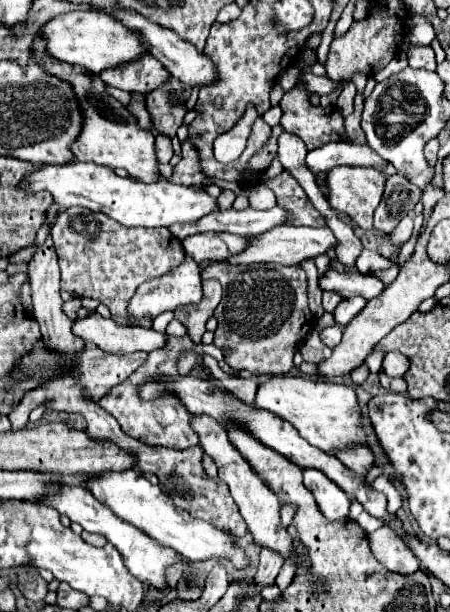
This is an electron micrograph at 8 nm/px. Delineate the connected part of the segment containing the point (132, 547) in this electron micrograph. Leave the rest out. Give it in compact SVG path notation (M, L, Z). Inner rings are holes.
M67 489L67 493L61 493L59 497L55 497L55 501L43 501L43 505L55 507L61 515L67 515L71 521L79 523L85 531L103 535L121 553L129 573L133 577L137 577L139 581L143 581L145 585L155 587L161 593L171 587L167 577L165 577L165 571L167 571L167 567L177 563L177 551L171 549L171 547L165 547L165 545L161 545L157 541L153 541L151 537L147 537L143 531L139 531L131 523L119 519L109 507L99 503L89 491L85 491L85 489L81 489L81 491L79 489Z

